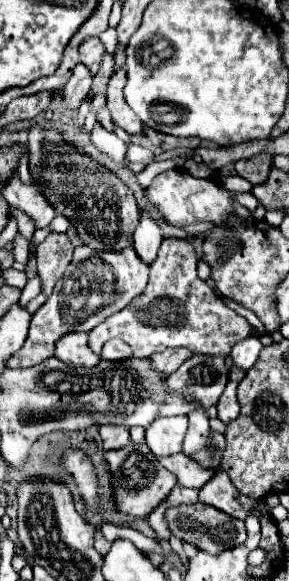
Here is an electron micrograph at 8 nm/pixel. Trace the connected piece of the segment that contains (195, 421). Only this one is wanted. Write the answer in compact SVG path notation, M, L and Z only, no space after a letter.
M204 409L190 411L188 419L190 419L190 425L188 425L188 433L184 437L184 449L182 449L184 455L192 455L194 451L200 451L206 445L208 431L210 431L208 415Z

